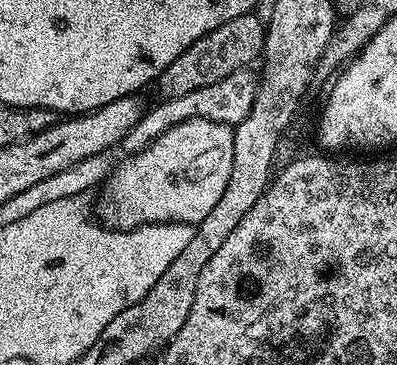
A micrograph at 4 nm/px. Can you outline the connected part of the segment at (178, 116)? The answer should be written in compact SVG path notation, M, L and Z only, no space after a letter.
M248 68L233 72L233 76L225 76L225 80L217 80L217 84L209 84L205 88L197 88L197 92L185 92L183 96L173 97L160 101L159 105L144 111L141 120L133 131L123 137L122 150L127 154L139 153L147 146L155 142L157 136L161 136L169 128L183 123L185 120L204 118L220 122L232 128L239 125L245 116L249 116L249 108L253 108L253 102L259 91L260 79L256 71Z

